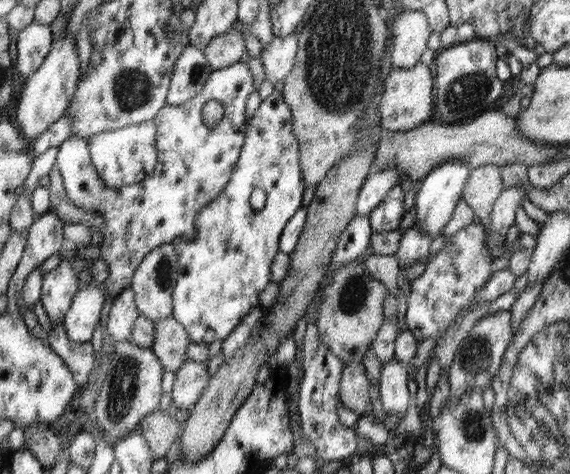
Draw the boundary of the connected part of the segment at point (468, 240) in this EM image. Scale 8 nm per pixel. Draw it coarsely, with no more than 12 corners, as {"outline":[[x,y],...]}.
{"outline":[[486,229],[446,238],[411,282],[405,321],[436,342],[495,274]]}

